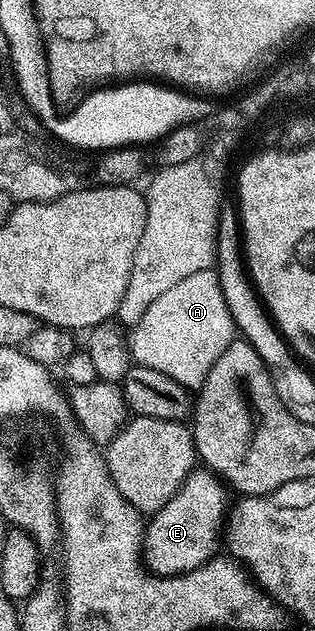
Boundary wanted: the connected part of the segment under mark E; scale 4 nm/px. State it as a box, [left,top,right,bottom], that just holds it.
[143,469,229,574]

